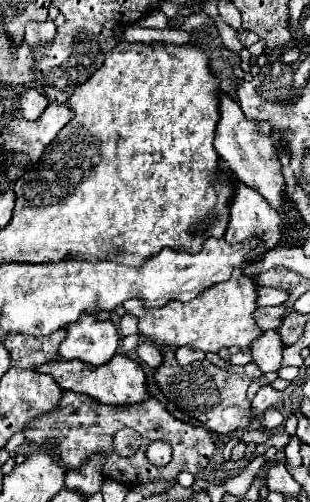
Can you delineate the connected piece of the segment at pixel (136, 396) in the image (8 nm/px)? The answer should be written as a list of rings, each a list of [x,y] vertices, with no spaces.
[[[115,354],[107,364],[103,366],[91,366],[91,364],[83,364],[79,360],[53,360],[43,364],[41,368],[37,368],[37,372],[47,372],[51,374],[61,386],[63,390],[73,390],[73,392],[81,392],[87,394],[95,400],[99,400],[101,404],[107,406],[129,406],[129,404],[141,404],[143,400],[149,400],[151,394],[147,390],[147,380],[145,380],[145,372],[143,366],[123,354]]]

